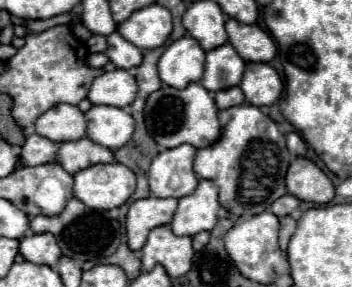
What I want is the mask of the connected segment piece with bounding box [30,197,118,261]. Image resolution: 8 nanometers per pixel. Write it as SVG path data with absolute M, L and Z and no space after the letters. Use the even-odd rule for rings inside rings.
M72 197L60 215L36 215L30 221L30 229L34 233L52 233L60 241L60 249L66 257L80 259L80 261L96 261L100 257L112 255L118 249L118 231L110 221L108 211L94 211L86 207L80 199Z

